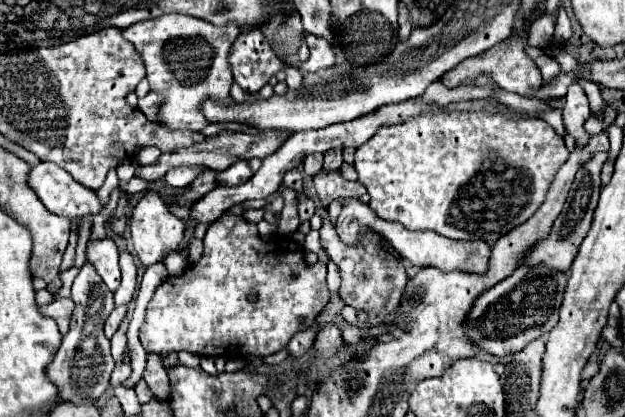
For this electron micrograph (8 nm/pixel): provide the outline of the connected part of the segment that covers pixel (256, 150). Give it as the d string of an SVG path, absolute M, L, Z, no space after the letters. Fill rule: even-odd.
M224 129L218 135L210 137L202 145L194 145L194 147L188 147L188 149L178 149L178 151L172 151L172 153L162 153L156 165L138 167L136 177L142 177L146 181L156 181L156 179L162 179L170 167L178 167L178 165L204 165L204 167L210 167L212 171L224 171L236 161L252 159L252 157L264 159L264 157L272 155L284 143L284 139L290 137L290 135L292 135L292 131L286 131L284 135L274 135L274 131L266 131L262 135L248 135L248 133L238 133L238 131L226 131Z

